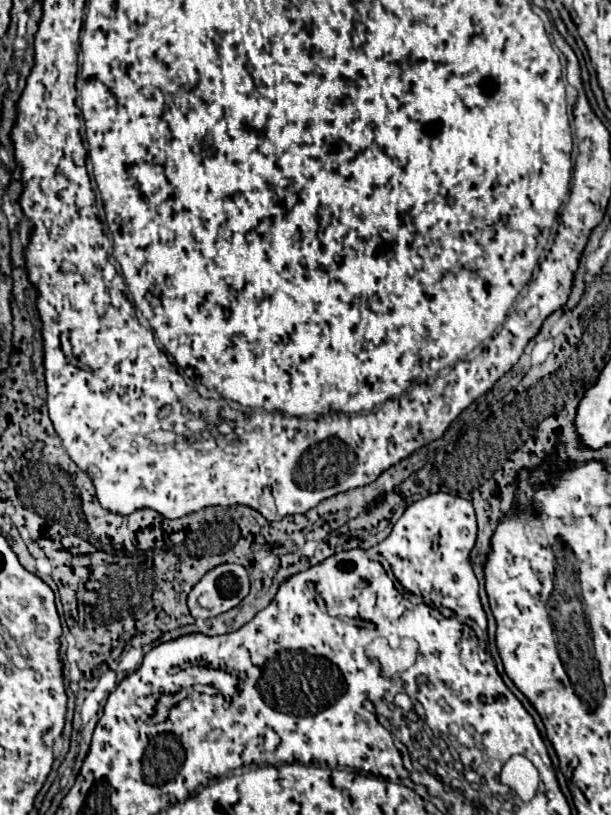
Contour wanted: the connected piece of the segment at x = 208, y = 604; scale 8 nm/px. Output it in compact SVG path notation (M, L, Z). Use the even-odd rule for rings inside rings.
M219 564L189 592L193 618L213 618L235 608L249 594L249 574L239 564Z

